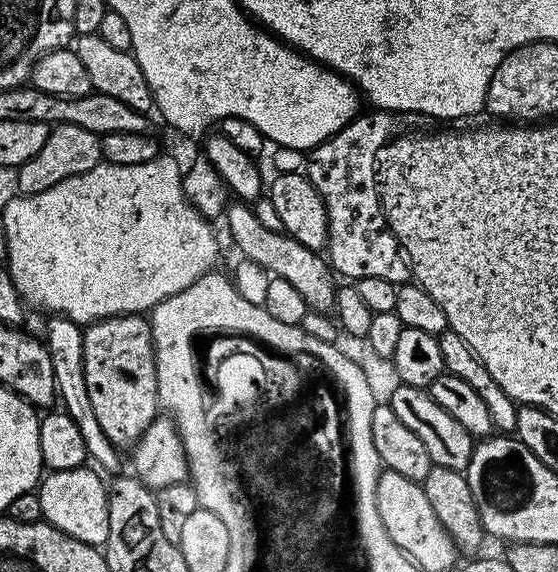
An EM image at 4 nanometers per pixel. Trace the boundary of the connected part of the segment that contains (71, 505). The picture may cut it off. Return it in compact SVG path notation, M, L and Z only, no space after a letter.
M83 465L67 471L49 472L41 480L36 493L40 497L40 509L45 522L51 523L76 541L102 545L108 537L110 497L107 484L105 482L102 484L103 476L97 470L89 471L88 468L89 466Z

